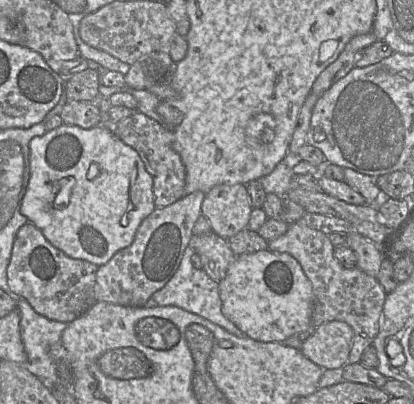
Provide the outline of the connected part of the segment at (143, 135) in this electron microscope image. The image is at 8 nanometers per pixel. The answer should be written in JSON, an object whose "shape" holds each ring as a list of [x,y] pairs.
{"shape":[[[100,93],[91,102],[101,112],[101,126],[109,129],[125,144],[135,149],[141,157],[147,171],[153,178],[154,203],[157,208],[171,205],[185,194],[186,168],[180,155],[173,148],[173,134],[163,124],[141,112],[134,112],[125,119],[114,123],[108,118],[108,111],[112,107],[109,99]]]}

